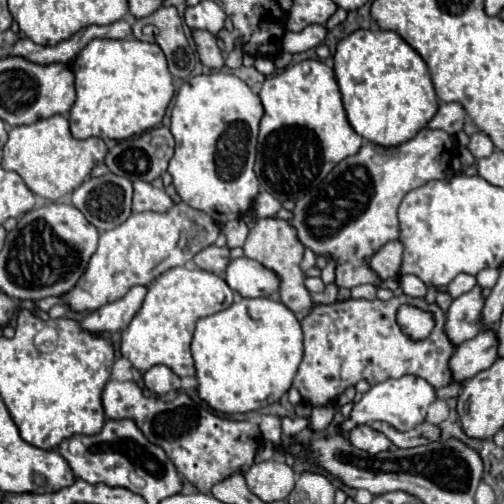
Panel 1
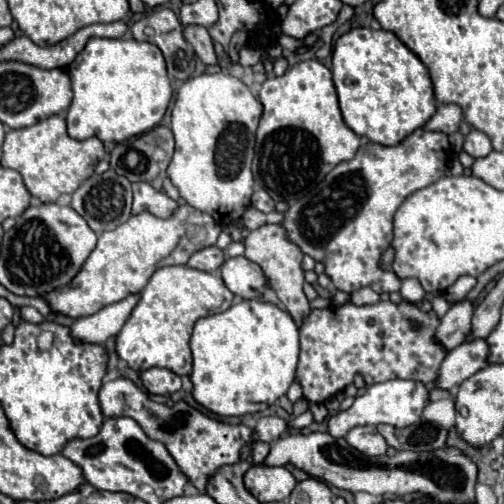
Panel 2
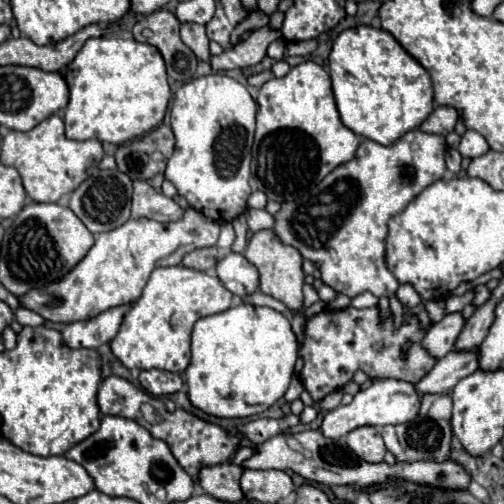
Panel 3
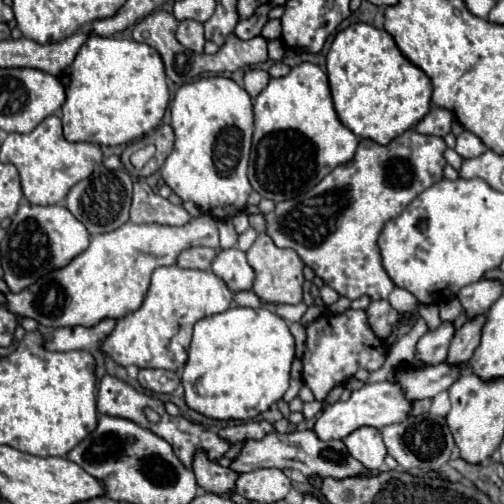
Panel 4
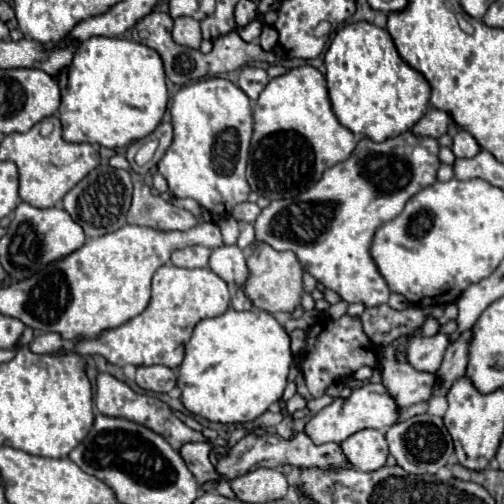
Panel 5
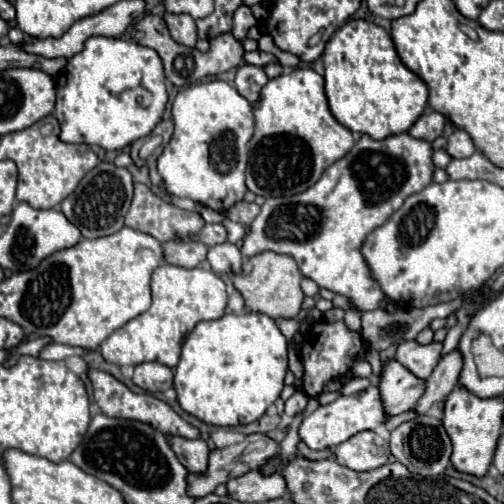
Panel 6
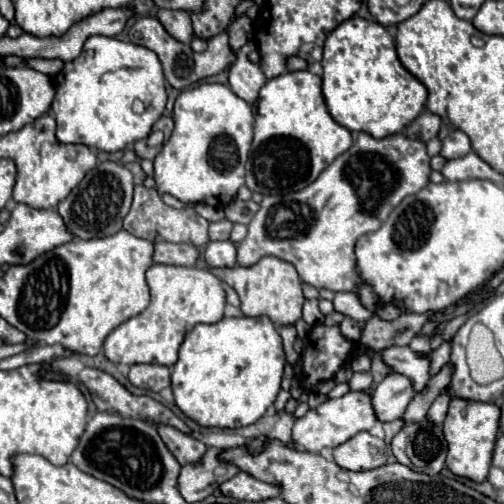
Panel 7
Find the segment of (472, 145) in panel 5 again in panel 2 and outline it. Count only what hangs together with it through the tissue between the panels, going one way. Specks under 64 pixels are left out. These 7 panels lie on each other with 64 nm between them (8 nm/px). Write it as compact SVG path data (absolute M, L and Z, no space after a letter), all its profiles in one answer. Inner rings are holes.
M472 130L466 140L464 140L464 152L468 152L472 158L480 158L480 156L488 156L492 152L492 144L488 140L488 136L484 136L478 130Z

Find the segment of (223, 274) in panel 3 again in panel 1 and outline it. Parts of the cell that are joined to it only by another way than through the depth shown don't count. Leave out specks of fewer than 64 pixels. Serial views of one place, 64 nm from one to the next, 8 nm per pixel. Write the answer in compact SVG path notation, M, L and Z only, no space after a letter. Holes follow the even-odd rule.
M248 258L230 260L224 270L226 284L244 298L262 298L278 290L278 276L260 262Z

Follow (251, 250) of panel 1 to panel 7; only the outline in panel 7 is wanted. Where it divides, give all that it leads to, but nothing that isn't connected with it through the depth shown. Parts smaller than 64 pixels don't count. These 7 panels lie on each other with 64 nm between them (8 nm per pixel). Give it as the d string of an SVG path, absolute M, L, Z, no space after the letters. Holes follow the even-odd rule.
M266 256L260 264L252 268L208 268L214 276L230 284L240 296L240 310L244 316L268 316L276 328L292 326L302 318L302 282L298 278L296 268L284 260L276 260L274 256Z

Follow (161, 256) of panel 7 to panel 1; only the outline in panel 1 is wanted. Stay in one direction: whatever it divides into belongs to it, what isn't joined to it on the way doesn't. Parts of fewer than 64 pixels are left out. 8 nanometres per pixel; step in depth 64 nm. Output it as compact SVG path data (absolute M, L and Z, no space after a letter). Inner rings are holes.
M208 246L208 248L200 250L192 260L194 260L194 264L196 264L198 268L220 276L220 274L226 270L226 264L230 262L230 254L228 254L228 248Z

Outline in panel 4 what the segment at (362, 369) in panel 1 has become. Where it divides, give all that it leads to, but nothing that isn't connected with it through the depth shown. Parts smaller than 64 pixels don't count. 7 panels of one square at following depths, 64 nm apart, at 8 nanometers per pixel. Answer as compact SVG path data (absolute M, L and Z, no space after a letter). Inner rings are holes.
M346 310L336 316L322 314L306 328L306 332L308 338L306 352L302 358L302 380L306 386L310 386L316 400L324 400L330 388L334 388L336 384L344 384L348 378L356 374L358 368L366 368L368 372L378 370L388 354L386 342L376 338L370 326L366 324L364 310Z

